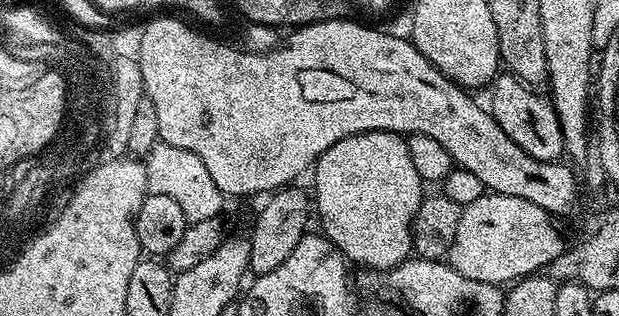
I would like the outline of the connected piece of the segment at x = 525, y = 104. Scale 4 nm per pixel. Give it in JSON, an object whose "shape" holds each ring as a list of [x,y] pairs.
{"shape":[[[510,74],[496,75],[493,83],[490,85],[491,104],[489,111],[491,116],[529,154],[538,160],[558,161],[564,155],[563,135],[561,134],[561,122],[555,113],[555,107],[551,104],[546,95],[543,96],[534,87],[522,84],[516,76]]]}

